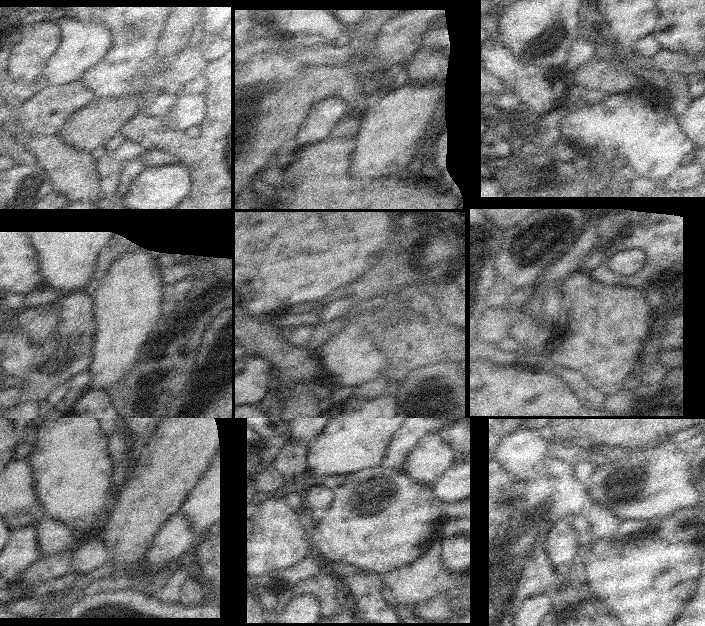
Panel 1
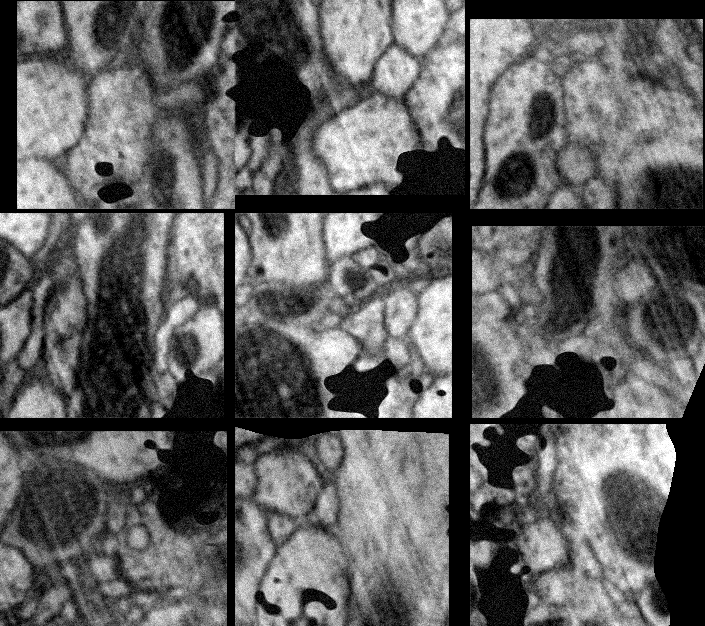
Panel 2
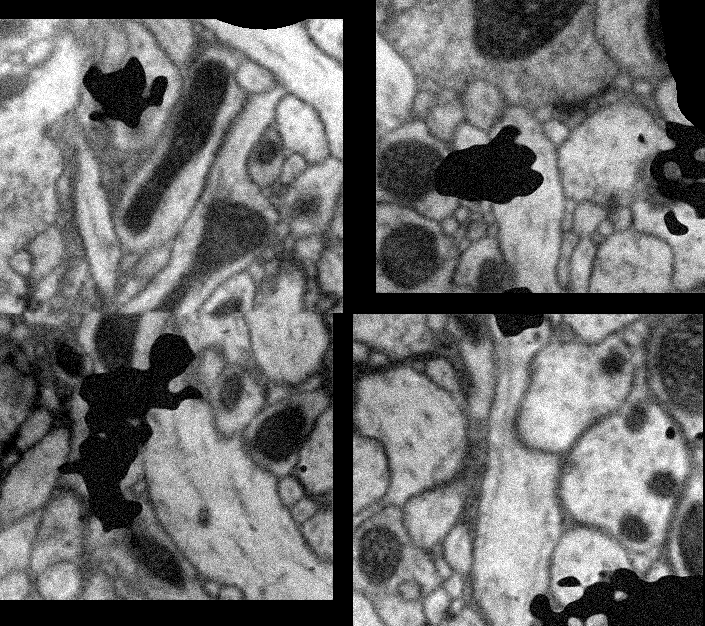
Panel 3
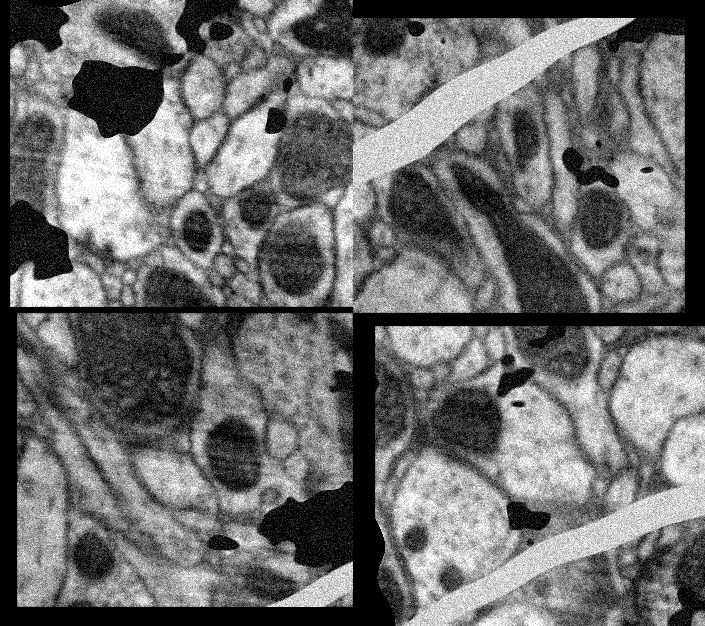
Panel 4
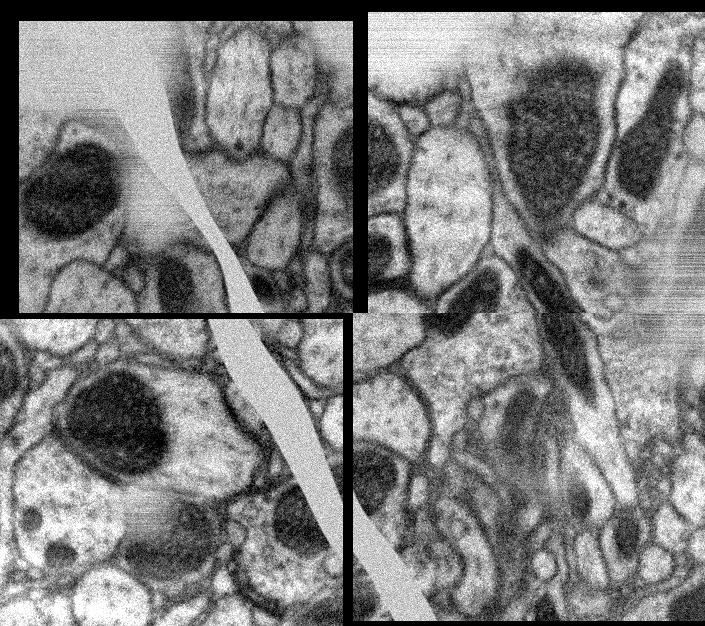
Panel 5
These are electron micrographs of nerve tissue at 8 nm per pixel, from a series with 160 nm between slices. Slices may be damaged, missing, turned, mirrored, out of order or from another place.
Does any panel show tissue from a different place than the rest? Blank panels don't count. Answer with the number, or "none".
1

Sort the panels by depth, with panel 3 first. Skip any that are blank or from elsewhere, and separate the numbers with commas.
3, 4, 5, 2

